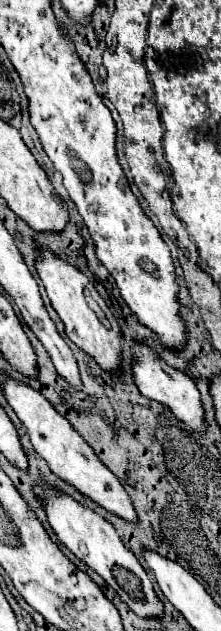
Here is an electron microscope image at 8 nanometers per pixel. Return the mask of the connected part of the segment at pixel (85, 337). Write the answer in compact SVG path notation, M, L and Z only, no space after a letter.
M37 246L37 260L35 260L37 274L47 290L47 296L51 300L53 310L59 314L59 318L65 324L65 334L89 356L93 356L99 366L103 366L109 372L117 372L119 366L119 324L115 322L111 310L107 308L101 294L95 290L95 286L89 282L89 278L73 268L69 262L59 258L55 252L49 252L45 246Z

